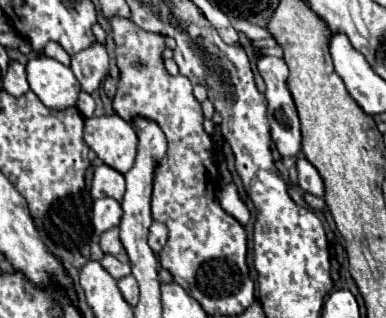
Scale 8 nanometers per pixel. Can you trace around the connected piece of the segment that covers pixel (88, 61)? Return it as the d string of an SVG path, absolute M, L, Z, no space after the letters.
M92 43L88 49L72 55L70 69L82 85L82 91L92 93L100 87L102 79L108 75L108 53L102 43Z

